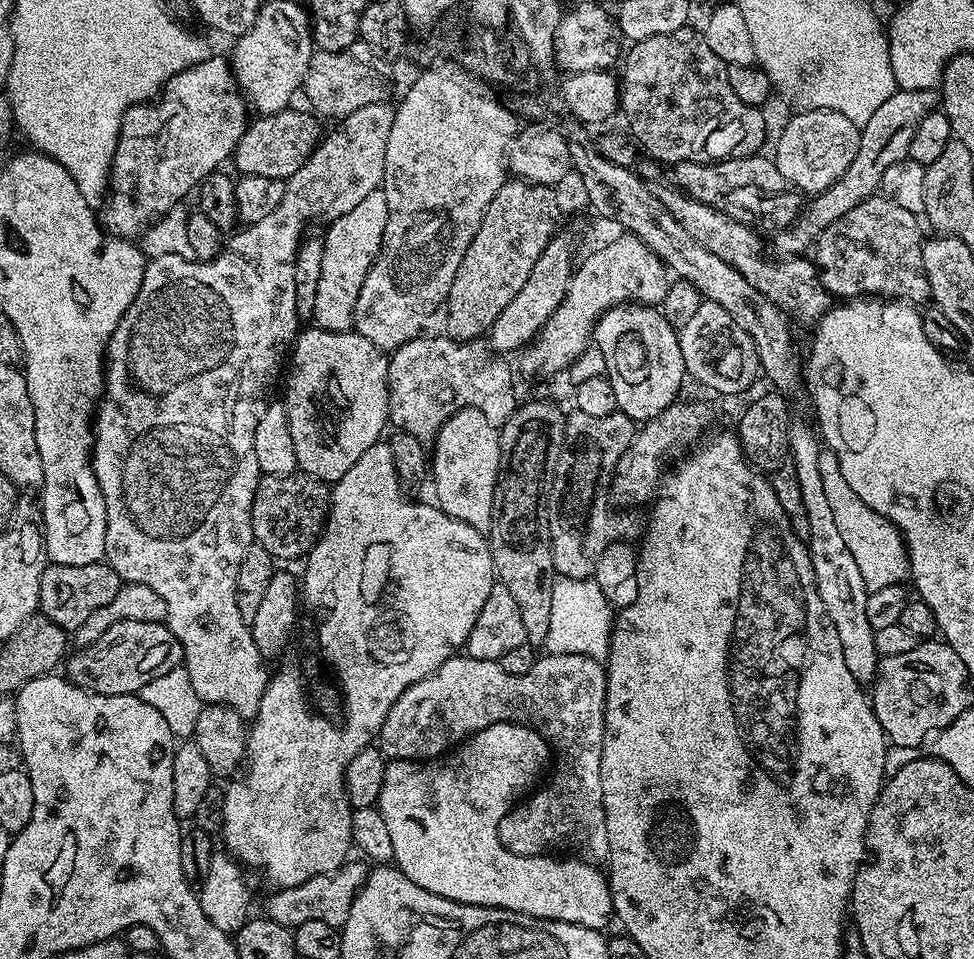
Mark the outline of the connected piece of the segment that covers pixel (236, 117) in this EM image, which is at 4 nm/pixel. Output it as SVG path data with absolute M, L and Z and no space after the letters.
M210 54L194 66L184 68L171 76L151 102L127 108L116 139L110 191L102 204L102 227L105 233L121 238L139 237L149 227L150 222L177 207L188 191L189 195L209 174L223 165L220 163L227 156L229 159L235 153L250 120L247 111L249 112L249 109L246 107L245 97L236 79L232 77L231 63L216 54Z

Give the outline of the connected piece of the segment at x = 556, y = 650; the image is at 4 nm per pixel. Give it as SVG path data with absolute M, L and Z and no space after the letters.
M577 576L556 579L550 598L550 631L544 648L552 654L582 654L591 660L607 661L612 637L614 608L599 589L596 579L579 580Z

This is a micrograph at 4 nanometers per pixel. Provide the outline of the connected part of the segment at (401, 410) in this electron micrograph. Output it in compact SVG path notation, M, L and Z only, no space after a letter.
M421 334L415 336L410 342L406 342L402 347L395 349L391 353L388 361L388 418L391 423L395 425L401 432L409 432L414 434L414 438L423 440L425 442L431 441L437 430L443 426L458 410L463 408L473 408L482 414L486 414L486 418L490 418L490 422L497 426L502 426L505 422L515 414L518 407L518 399L516 400L516 388L512 385L512 368L507 364L507 359L501 358L499 355L490 354L487 347L484 348L480 342L464 343L460 340L449 339L447 335L440 334L440 336L428 336L429 334Z

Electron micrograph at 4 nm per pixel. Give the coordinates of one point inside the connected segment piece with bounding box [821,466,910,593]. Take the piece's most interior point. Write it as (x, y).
(879, 550)

